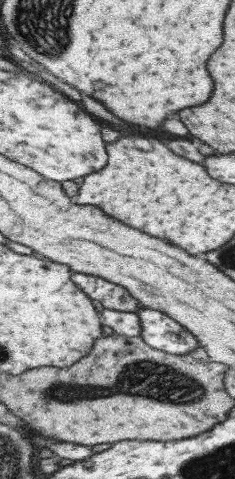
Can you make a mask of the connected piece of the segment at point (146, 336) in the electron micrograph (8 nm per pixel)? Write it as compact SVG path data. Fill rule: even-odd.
M140 308L135 313L140 323L139 337L150 348L181 355L198 347L196 340L182 326L178 326L172 318L160 314L158 310Z

